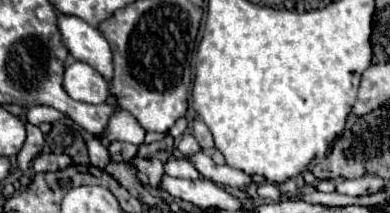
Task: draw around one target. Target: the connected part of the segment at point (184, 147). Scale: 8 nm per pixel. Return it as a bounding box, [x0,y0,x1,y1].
[177,133,201,157]

